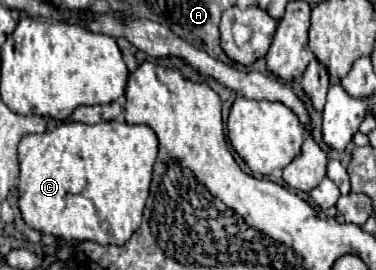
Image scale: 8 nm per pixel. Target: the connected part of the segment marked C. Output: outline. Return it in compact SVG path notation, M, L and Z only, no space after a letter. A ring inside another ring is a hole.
M65 122L45 134L25 136L19 142L19 210L23 220L43 232L61 240L93 240L99 244L125 244L131 234L141 226L141 214L149 198L149 186L153 178L153 162L157 158L157 136L149 126L127 124L127 122L101 122L101 124L79 124Z

